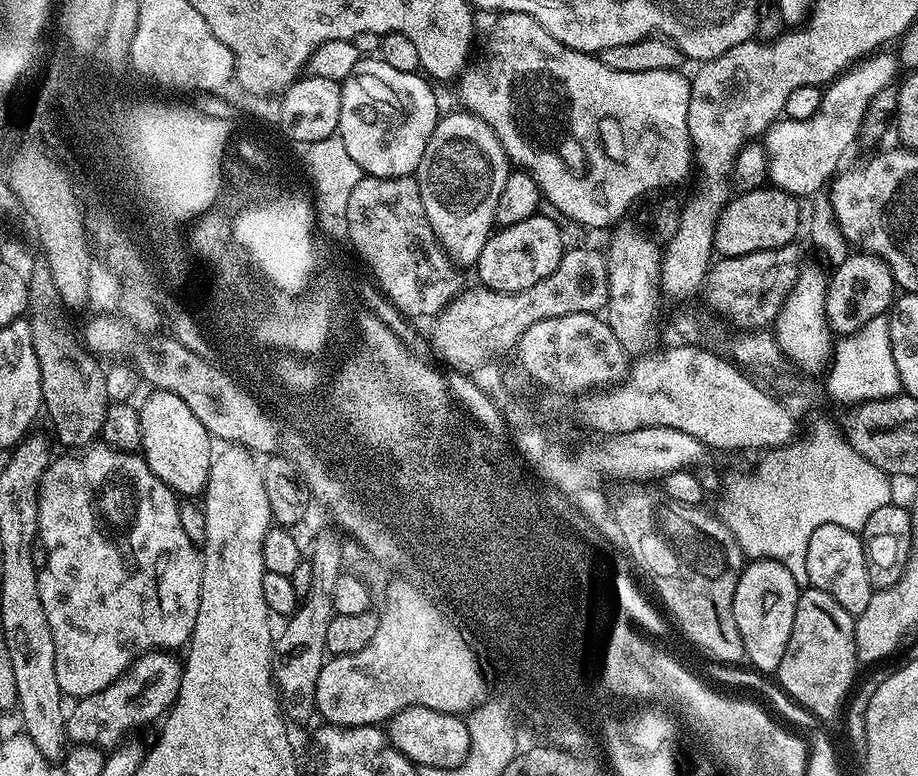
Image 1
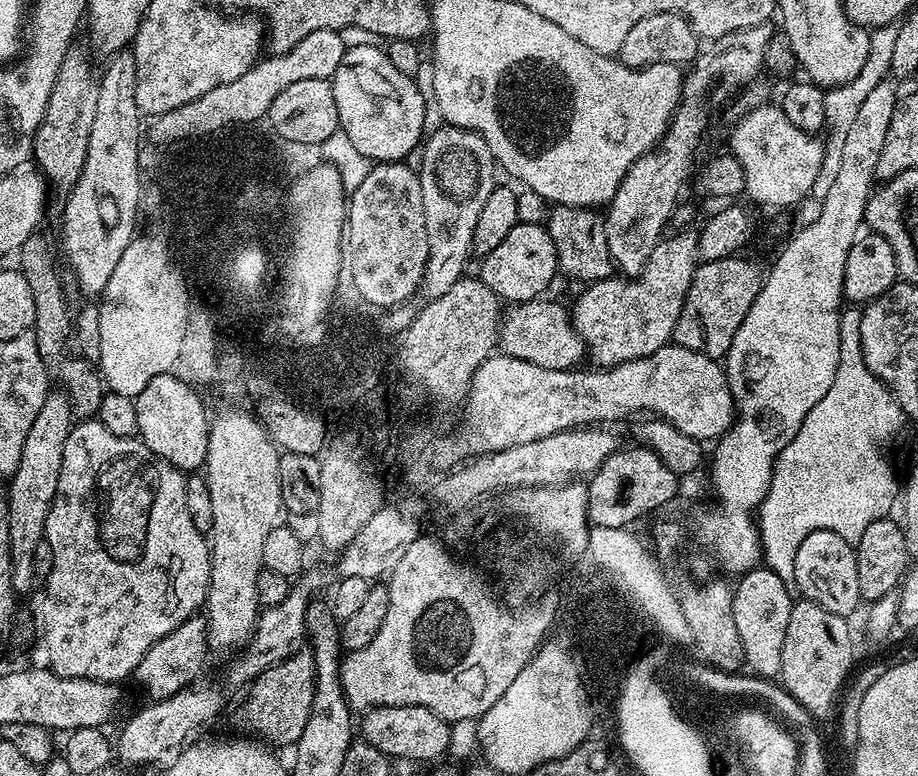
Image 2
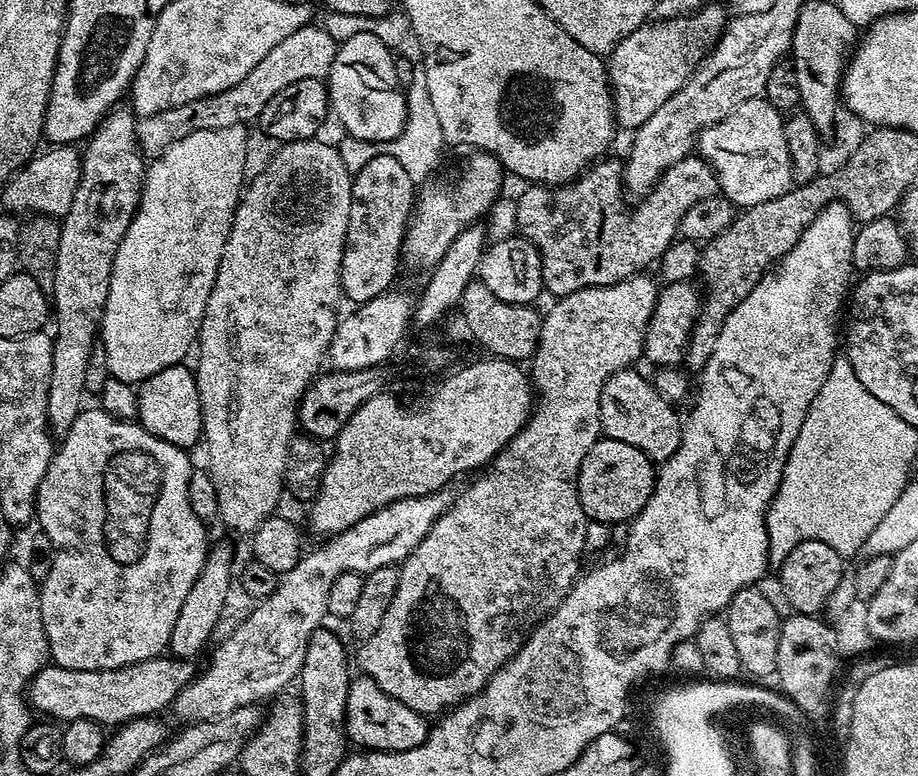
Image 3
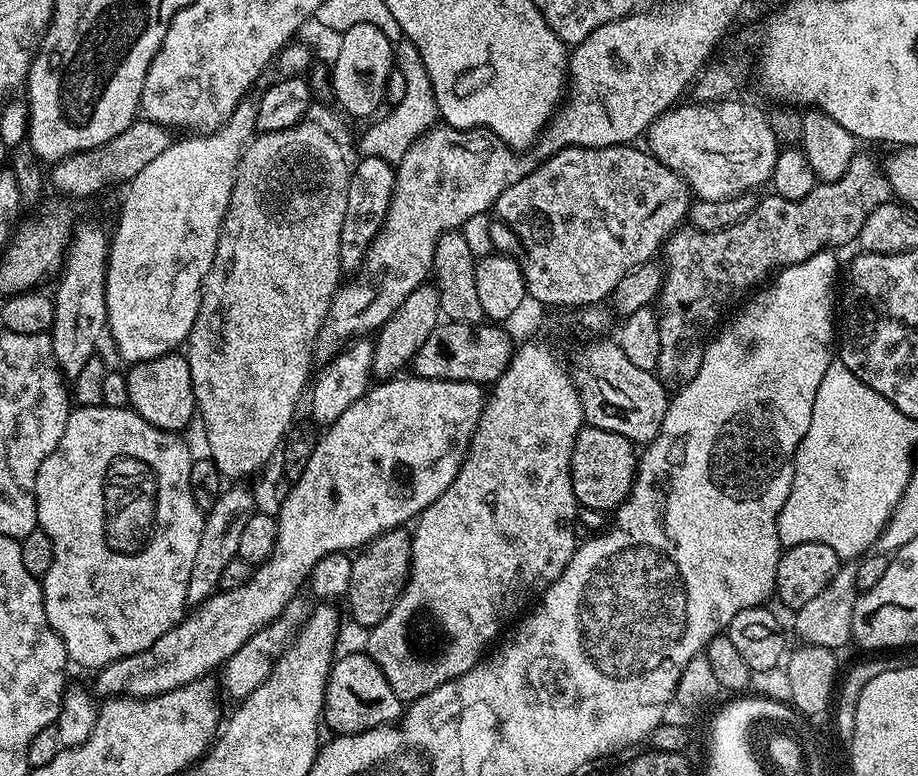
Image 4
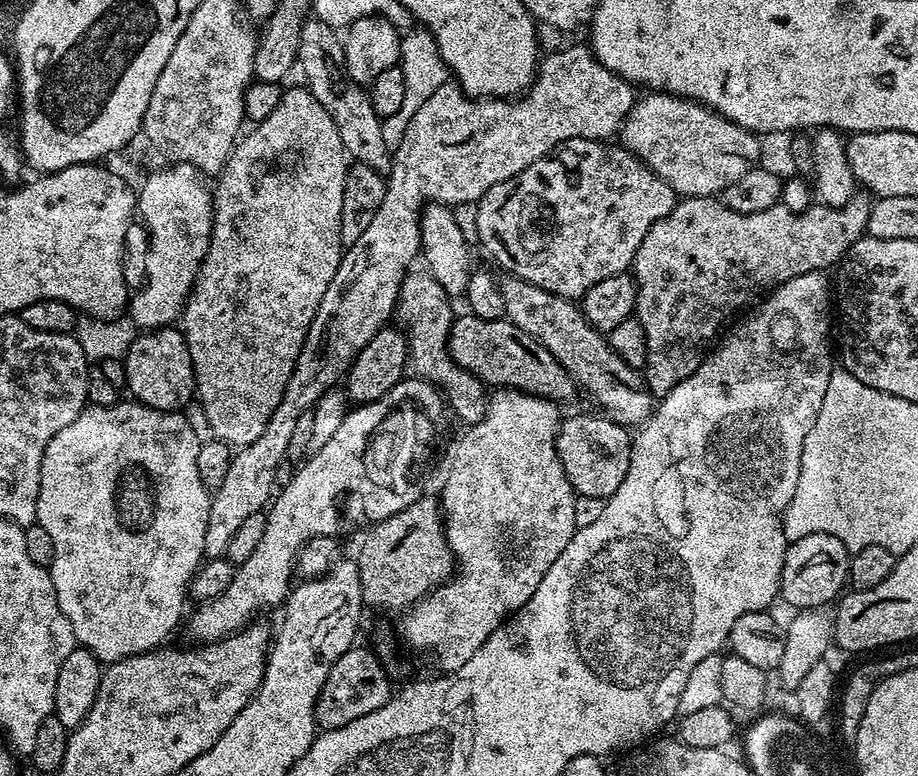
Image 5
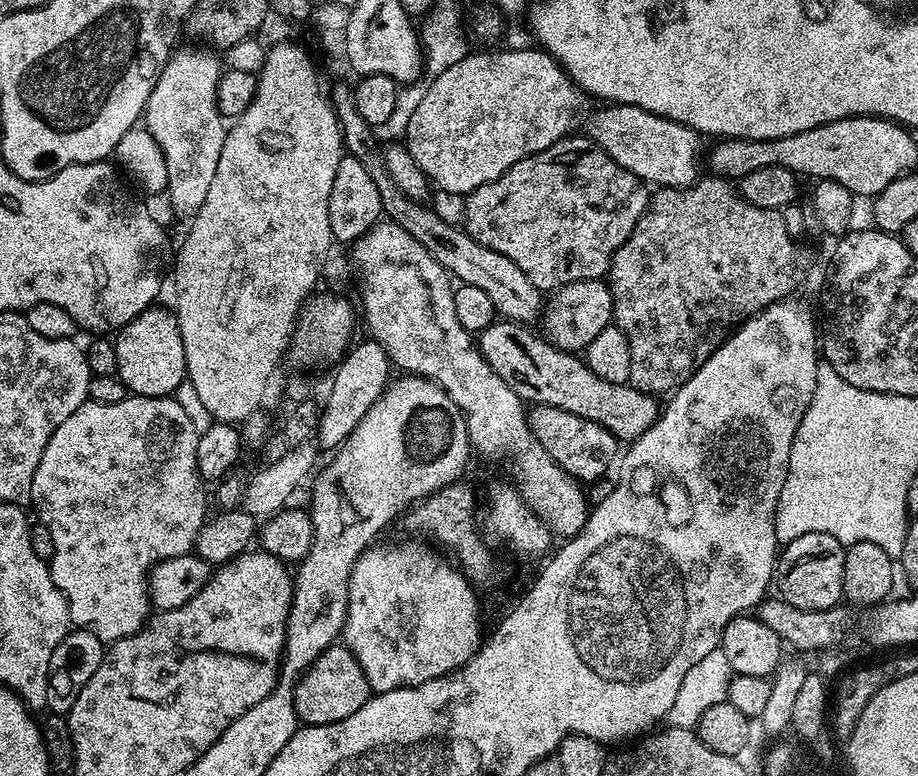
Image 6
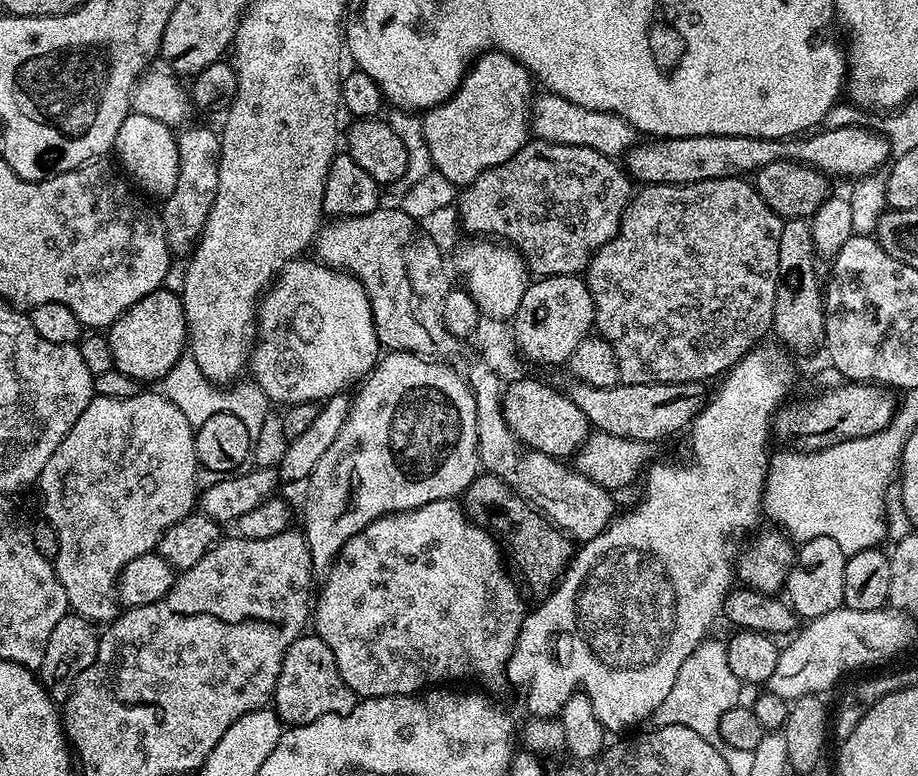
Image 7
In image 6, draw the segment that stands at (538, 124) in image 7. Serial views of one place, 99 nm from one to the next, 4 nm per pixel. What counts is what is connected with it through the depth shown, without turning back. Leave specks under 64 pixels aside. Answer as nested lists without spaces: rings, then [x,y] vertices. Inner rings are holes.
[[[609,103],[588,120],[586,135],[618,166],[630,170],[638,179],[662,188],[689,188],[701,175],[702,137],[690,126],[682,126],[670,118],[650,114],[638,106]]]

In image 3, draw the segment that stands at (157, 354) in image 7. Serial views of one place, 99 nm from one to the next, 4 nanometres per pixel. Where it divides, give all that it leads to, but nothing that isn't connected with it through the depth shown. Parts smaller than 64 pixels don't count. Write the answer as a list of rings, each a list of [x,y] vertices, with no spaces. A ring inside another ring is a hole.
[[[187,363],[166,366],[139,385],[138,423],[150,434],[188,450],[195,440],[201,439],[204,430],[204,415],[200,409],[200,395],[196,385],[196,374]]]

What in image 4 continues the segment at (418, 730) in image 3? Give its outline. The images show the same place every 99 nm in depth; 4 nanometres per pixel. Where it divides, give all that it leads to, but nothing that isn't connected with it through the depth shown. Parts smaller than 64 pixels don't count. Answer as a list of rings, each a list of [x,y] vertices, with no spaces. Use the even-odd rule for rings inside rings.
[[[360,650],[349,656],[342,656],[333,663],[324,691],[322,720],[327,731],[329,728],[329,733],[337,736],[353,736],[359,732],[381,728],[384,724],[395,724],[402,715],[402,702],[398,694],[390,690],[386,674],[378,670],[367,651]]]

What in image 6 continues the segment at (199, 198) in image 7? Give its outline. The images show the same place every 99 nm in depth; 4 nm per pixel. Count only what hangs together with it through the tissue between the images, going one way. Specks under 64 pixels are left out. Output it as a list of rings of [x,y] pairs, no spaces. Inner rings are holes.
[[[207,47],[182,48],[173,51],[168,65],[156,79],[154,90],[144,107],[142,124],[165,155],[169,174],[166,198],[178,211],[194,214],[202,202],[206,202],[210,182],[214,182],[214,170],[218,170],[218,158],[222,158],[226,117],[216,105],[222,60]]]

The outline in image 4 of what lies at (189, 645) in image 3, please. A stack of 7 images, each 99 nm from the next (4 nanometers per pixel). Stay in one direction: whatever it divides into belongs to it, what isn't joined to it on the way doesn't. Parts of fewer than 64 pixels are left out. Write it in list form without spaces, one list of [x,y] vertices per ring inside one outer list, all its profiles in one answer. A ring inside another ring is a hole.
[[[232,488],[221,491],[218,502],[207,509],[202,542],[198,546],[198,558],[194,558],[194,570],[190,570],[190,582],[186,586],[188,604],[195,606],[204,600],[209,600],[220,588],[222,570],[226,570],[231,560],[240,554],[242,530],[246,530],[246,522],[250,522],[252,513],[257,511],[258,504],[248,488]]]

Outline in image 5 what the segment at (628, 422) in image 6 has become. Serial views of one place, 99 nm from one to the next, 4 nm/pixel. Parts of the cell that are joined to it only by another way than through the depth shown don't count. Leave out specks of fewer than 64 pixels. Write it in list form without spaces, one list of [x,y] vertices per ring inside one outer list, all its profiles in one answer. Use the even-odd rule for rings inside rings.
[[[471,314],[457,315],[448,335],[448,355],[458,366],[484,381],[485,385],[497,389],[516,388],[519,392],[529,392],[531,396],[541,396],[547,400],[565,402],[578,393],[578,385],[572,375],[526,330],[518,330],[507,318],[487,320]]]

